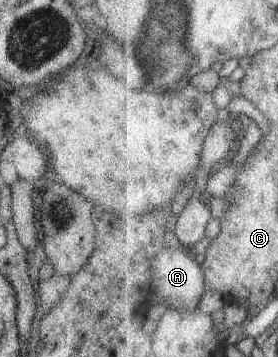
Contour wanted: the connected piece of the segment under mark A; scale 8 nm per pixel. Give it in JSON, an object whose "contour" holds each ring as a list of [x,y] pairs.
{"contour":[[[186,248],[166,249],[158,253],[152,259],[150,273],[152,273],[153,292],[158,293],[159,297],[171,303],[167,308],[196,309],[200,305],[200,299],[206,290],[205,273],[202,271],[201,265],[196,263],[193,253]]]}

